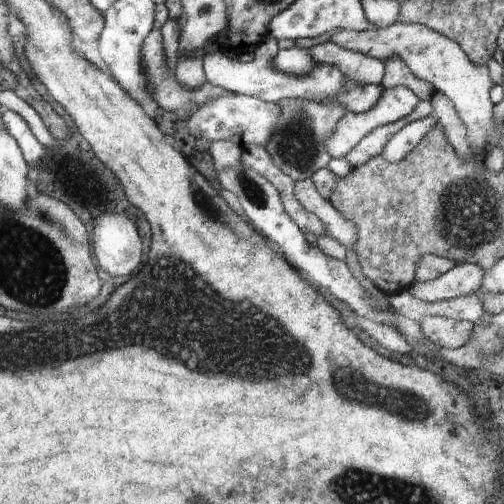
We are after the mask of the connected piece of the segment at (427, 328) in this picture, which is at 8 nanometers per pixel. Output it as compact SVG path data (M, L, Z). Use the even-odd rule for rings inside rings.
M424 316L418 322L422 334L428 340L451 349L468 344L474 328L471 322L452 320L443 316Z

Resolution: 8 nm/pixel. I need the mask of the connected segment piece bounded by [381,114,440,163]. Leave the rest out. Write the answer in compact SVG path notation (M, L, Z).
M433 114L405 125L395 136L388 140L384 150L382 150L382 158L390 163L399 162L414 150L432 126L439 125L438 118Z

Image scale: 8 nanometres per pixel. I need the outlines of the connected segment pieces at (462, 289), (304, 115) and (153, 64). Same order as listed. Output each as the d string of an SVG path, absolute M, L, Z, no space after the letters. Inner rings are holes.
M462 263L448 270L437 279L414 283L407 291L426 302L438 302L453 298L466 298L480 292L484 271L476 264Z
M284 98L276 104L280 106L280 118L274 134L266 142L266 152L272 162L293 181L312 178L318 169L328 167L332 162L332 154L328 154L324 142L332 138L336 124L349 110L340 102L312 102L308 98Z
M152 29L152 32L144 38L142 50L140 50L140 58L142 58L142 68L144 68L144 72L146 72L146 78L148 78L148 82L150 82L148 92L152 94L152 100L156 100L156 102L160 104L160 112L162 112L162 110L172 110L172 112L178 111L186 114L186 116L190 116L190 114L194 114L202 104L206 104L206 102L210 102L210 100L216 100L216 98L220 98L220 96L224 96L224 94L234 94L234 96L238 96L238 94L234 92L229 92L228 90L224 90L224 88L220 88L220 86L214 86L210 83L202 84L198 90L186 90L186 88L182 88L182 86L178 84L178 80L176 80L175 72L172 72L172 70L168 68L166 54L164 54L164 42L162 42L160 30Z

